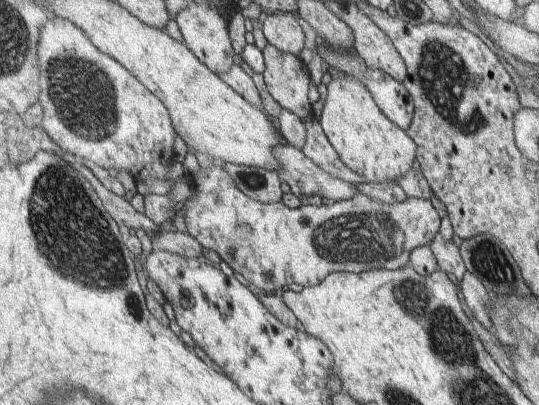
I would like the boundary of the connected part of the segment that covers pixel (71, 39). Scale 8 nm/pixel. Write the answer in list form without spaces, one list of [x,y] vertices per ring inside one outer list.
[[[54,17],[40,29],[38,44],[38,64],[40,70],[39,102],[45,108],[43,129],[63,150],[72,154],[81,154],[93,160],[95,164],[110,170],[127,170],[136,181],[168,179],[171,165],[175,158],[175,138],[179,135],[173,122],[169,107],[158,97],[157,93],[141,82],[137,75],[127,70],[122,62],[111,54],[103,52],[93,42],[87,32],[75,22],[65,18]]]

